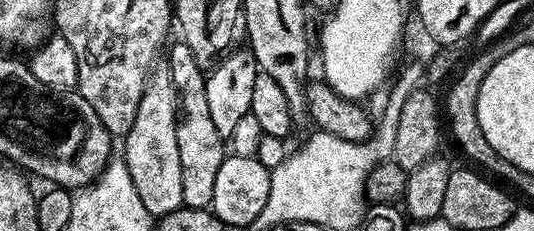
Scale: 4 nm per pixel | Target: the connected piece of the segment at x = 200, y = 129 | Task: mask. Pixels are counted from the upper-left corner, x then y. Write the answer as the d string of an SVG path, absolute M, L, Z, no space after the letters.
M181 40L170 43L165 54L165 64L171 73L171 87L179 97L179 119L177 120L177 152L181 152L181 196L183 206L189 210L206 210L213 200L213 183L217 180L217 168L221 168L225 157L225 139L217 132L209 116L209 96L205 92L204 67L197 64L197 56L189 44Z

